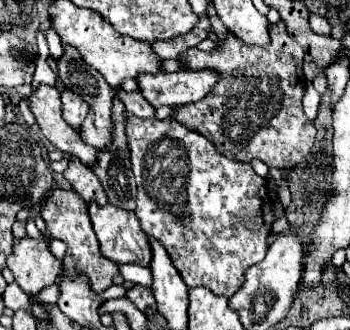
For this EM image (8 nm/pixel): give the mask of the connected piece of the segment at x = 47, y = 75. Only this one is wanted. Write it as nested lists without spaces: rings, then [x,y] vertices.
[[[37,29],[37,45],[39,45],[39,63],[37,63],[37,71],[33,75],[33,83],[31,83],[33,89],[37,85],[41,85],[41,83],[47,83],[47,85],[55,85],[57,83],[57,75],[47,65],[49,47],[47,47],[47,37],[45,37],[43,29]]]

